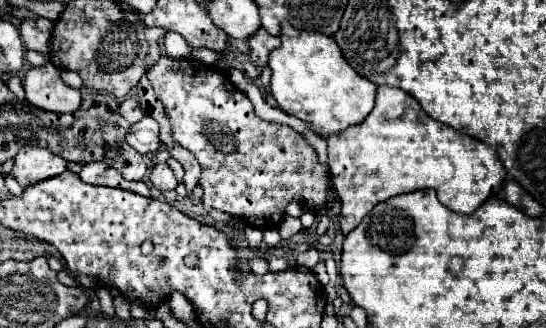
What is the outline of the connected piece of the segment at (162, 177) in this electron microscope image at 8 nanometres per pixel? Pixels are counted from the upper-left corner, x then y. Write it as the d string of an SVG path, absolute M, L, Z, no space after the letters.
M156 162L156 164L154 164L154 168L152 168L152 172L150 172L150 182L152 182L152 186L154 186L156 190L160 190L160 192L174 190L176 184L178 184L172 168L170 168L166 162Z

